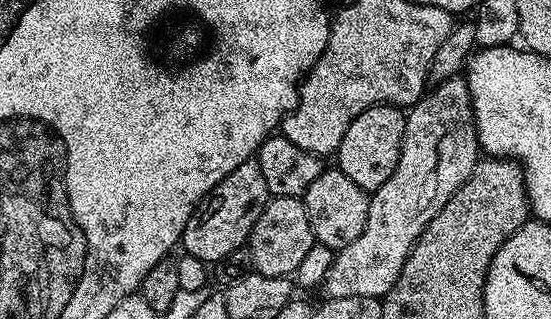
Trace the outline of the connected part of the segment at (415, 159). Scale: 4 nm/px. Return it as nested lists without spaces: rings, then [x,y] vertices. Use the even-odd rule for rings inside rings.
[[[455,76],[437,83],[433,88],[409,107],[404,128],[404,144],[400,148],[400,160],[396,172],[380,184],[380,188],[370,194],[368,204],[368,224],[359,239],[352,240],[348,248],[337,251],[332,268],[326,274],[324,292],[326,298],[344,296],[368,296],[381,299],[391,290],[392,284],[399,278],[400,269],[406,263],[414,243],[428,228],[428,224],[438,215],[440,208],[468,180],[474,166],[480,161],[478,133],[472,112],[472,100],[466,87],[465,77]]]

